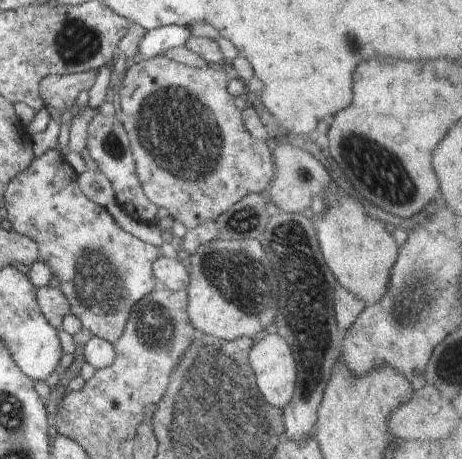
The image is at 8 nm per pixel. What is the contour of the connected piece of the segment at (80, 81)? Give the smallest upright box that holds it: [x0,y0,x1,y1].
[39,71,97,114]

